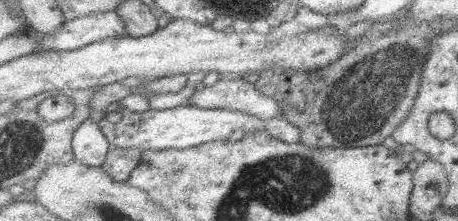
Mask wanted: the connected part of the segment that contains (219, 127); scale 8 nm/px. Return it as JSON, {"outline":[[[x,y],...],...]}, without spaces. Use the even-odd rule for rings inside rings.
{"outline":[[[185,103],[170,109],[152,110],[144,112],[132,112],[126,107],[120,109],[121,120],[110,123],[110,119],[98,117],[97,120],[102,131],[109,138],[112,147],[122,149],[188,149],[200,144],[206,144],[216,140],[226,140],[232,135],[236,127],[241,127],[244,135],[252,132],[268,132],[275,138],[291,144],[300,141],[302,130],[293,122],[283,119],[260,119],[249,113],[234,111],[232,109],[202,109],[194,105],[186,106]]]}

